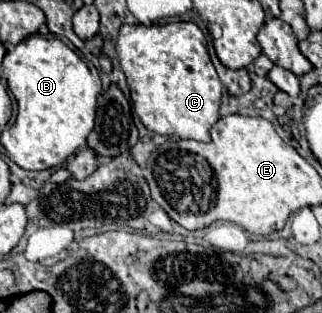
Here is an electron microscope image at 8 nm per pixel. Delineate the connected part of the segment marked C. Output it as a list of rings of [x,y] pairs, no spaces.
[[[167,23],[167,25],[123,25],[117,37],[117,57],[131,91],[133,109],[141,123],[159,135],[177,135],[179,139],[195,139],[209,143],[209,129],[219,119],[219,105],[223,83],[207,53],[207,39],[195,23]]]

